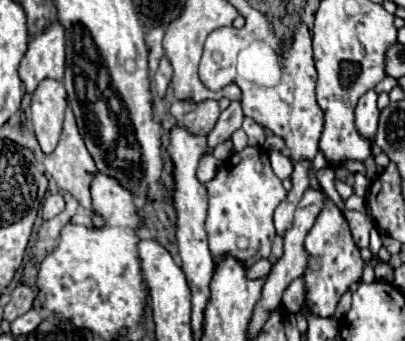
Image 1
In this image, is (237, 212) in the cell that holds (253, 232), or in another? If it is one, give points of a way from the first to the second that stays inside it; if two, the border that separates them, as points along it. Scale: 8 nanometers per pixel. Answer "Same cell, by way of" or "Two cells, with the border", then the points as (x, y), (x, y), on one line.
Same cell, by way of (244, 223)

